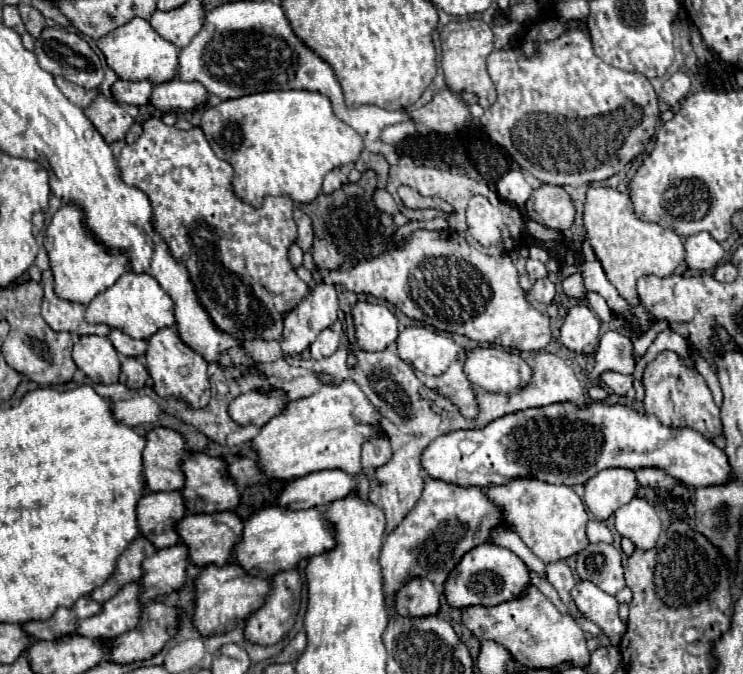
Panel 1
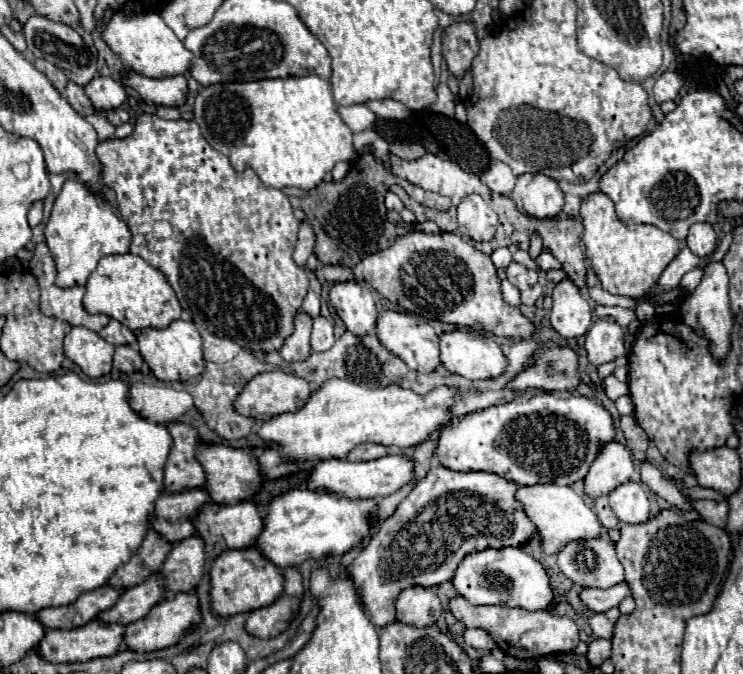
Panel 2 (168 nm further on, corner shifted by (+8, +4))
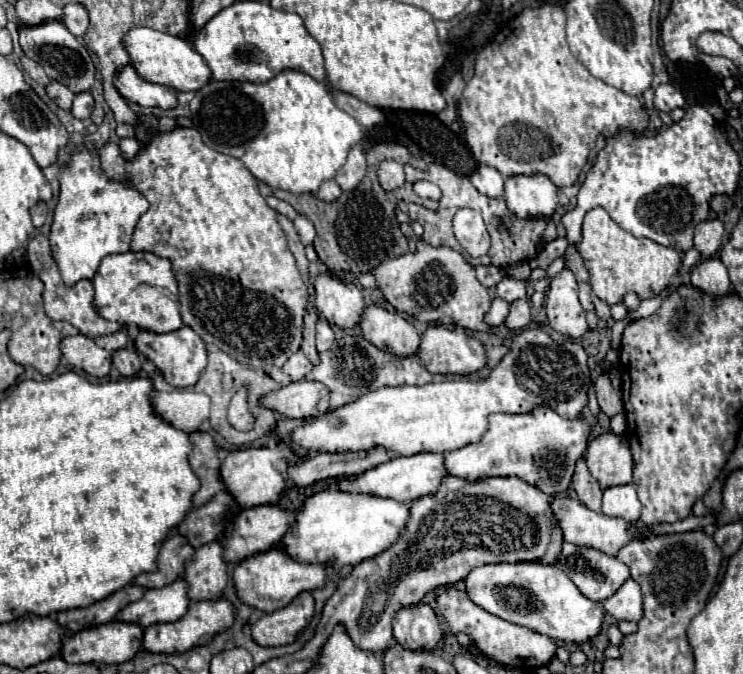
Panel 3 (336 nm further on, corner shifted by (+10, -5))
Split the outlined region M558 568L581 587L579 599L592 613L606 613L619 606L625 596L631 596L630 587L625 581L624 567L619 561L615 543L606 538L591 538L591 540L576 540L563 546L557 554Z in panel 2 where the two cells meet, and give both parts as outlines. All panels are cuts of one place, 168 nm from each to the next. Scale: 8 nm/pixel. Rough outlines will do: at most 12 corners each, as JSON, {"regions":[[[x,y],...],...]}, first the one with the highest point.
{"regions":[[[612,540],[569,542],[559,570],[580,587],[625,582]],[[626,581],[607,589],[581,587],[582,605],[606,613],[631,596]]]}

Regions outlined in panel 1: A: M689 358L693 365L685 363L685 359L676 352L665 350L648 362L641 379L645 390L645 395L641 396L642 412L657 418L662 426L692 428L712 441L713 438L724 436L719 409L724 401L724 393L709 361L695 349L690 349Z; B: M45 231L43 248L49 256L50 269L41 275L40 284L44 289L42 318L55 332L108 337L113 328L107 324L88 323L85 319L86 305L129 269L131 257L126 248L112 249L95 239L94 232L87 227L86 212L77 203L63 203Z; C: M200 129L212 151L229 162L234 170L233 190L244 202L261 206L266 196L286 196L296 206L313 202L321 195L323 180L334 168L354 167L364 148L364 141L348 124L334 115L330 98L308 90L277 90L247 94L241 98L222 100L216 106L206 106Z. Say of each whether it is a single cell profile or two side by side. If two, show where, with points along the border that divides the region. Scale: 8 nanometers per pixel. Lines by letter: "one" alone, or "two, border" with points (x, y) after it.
A: two, border (692, 366), (707, 384), (712, 396), (711, 398), (719, 407)
B: two, border (50, 268), (54, 282), (54, 291), (60, 297), (85, 305)
C: one

